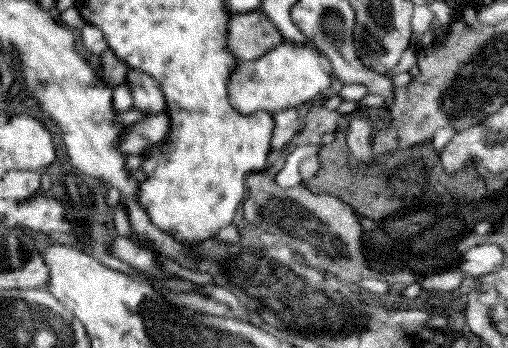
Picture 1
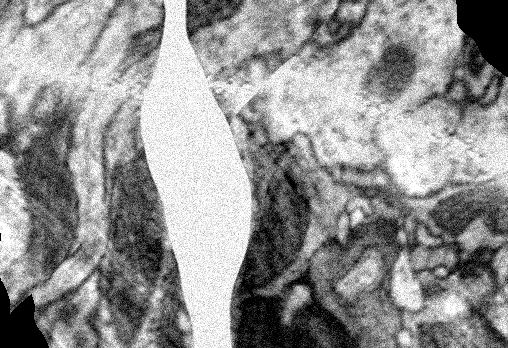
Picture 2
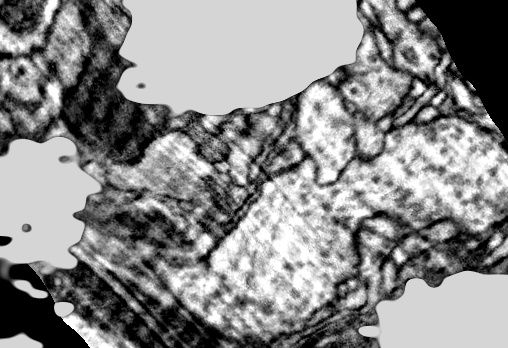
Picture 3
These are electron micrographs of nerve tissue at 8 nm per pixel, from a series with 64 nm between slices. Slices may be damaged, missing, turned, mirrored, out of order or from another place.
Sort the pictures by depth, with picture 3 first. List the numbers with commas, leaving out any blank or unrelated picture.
3, 1, 2

